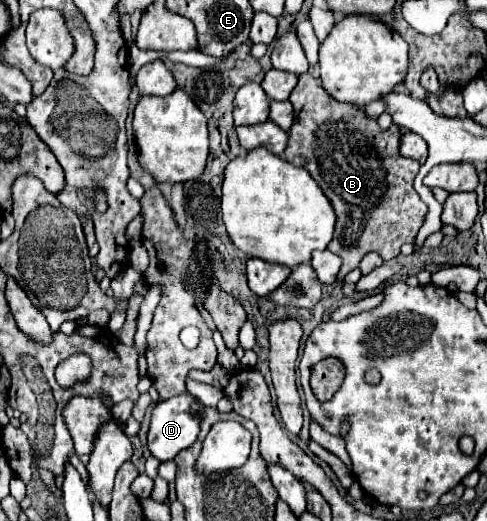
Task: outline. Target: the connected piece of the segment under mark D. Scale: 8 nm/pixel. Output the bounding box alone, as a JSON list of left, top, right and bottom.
[149,393,201,461]

